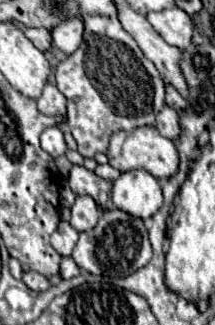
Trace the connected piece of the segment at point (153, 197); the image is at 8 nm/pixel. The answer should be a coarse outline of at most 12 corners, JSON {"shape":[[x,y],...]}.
{"shape":[[135,169],[113,183],[111,201],[147,219],[163,195],[151,173]]}

